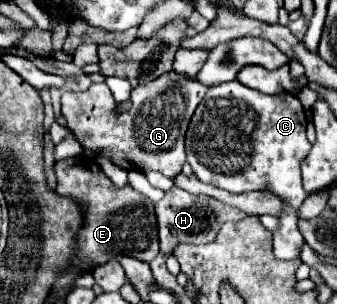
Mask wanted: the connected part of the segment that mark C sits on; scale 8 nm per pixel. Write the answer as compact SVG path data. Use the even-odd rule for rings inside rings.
M230 81L226 85L218 85L206 91L206 97L194 111L194 117L188 125L186 133L186 155L188 163L194 169L194 175L210 185L226 189L230 193L244 193L244 191L260 191L266 189L272 195L284 201L284 211L280 213L278 229L272 233L272 247L278 259L298 259L298 249L302 247L304 239L298 231L298 207L306 199L302 189L300 177L300 163L302 157L310 151L310 143L306 139L306 113L298 101L298 97L290 93L266 95L254 91L238 81Z

